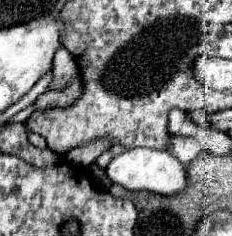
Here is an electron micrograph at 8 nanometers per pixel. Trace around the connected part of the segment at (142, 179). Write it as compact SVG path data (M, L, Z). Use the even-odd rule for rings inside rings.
M136 147L136 149L128 149L122 155L116 155L108 167L106 167L108 177L130 189L130 191L152 191L152 193L160 193L160 195L174 195L178 191L182 191L186 187L186 167L172 157L168 151L158 151L158 149L144 149L144 147Z

